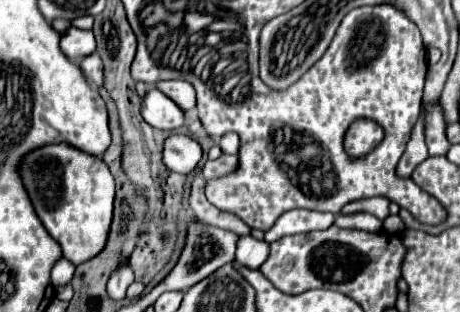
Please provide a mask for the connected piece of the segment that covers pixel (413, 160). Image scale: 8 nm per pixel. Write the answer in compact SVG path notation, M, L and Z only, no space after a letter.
M419 117L417 125L413 129L413 135L411 135L411 139L407 143L407 149L405 149L405 153L403 153L401 161L399 161L399 167L397 167L397 173L401 177L409 177L415 171L415 167L429 157L423 135L421 135L421 127L423 127L423 119Z

